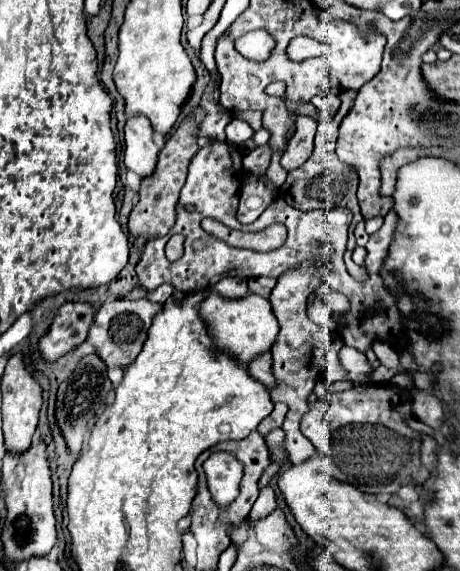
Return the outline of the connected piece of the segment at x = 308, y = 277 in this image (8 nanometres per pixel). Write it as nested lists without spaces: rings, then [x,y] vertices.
[[[302,266],[300,270],[288,270],[284,276],[278,278],[278,284],[274,286],[270,294],[270,302],[274,308],[274,314],[278,316],[280,322],[280,334],[278,342],[272,348],[272,358],[274,358],[274,376],[278,380],[278,386],[270,390],[270,396],[274,402],[284,402],[288,404],[290,412],[286,414],[286,420],[282,424],[286,438],[284,438],[284,448],[290,454],[292,464],[300,464],[308,460],[310,456],[316,456],[318,450],[312,446],[312,442],[300,432],[300,422],[304,414],[310,410],[308,406],[308,396],[314,390],[316,380],[322,377],[322,364],[324,364],[325,354],[322,350],[316,350],[316,338],[320,328],[308,318],[306,314],[306,300],[312,294],[312,290],[320,284],[320,276],[314,276],[314,270],[308,266]]]

